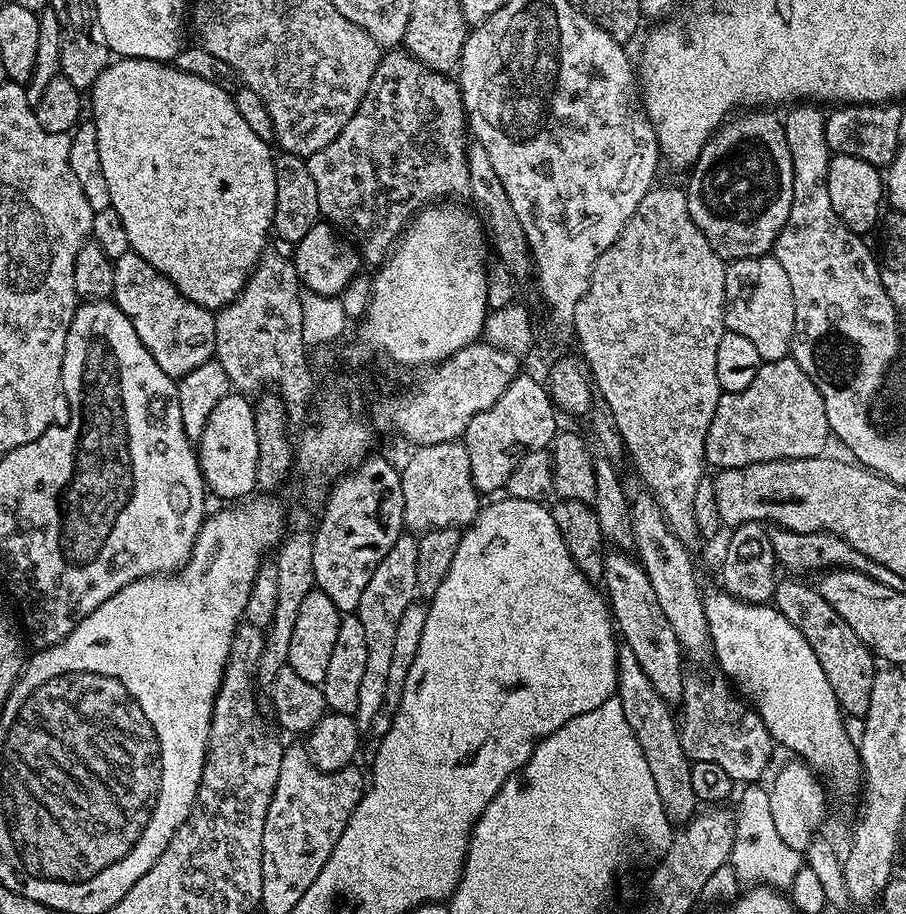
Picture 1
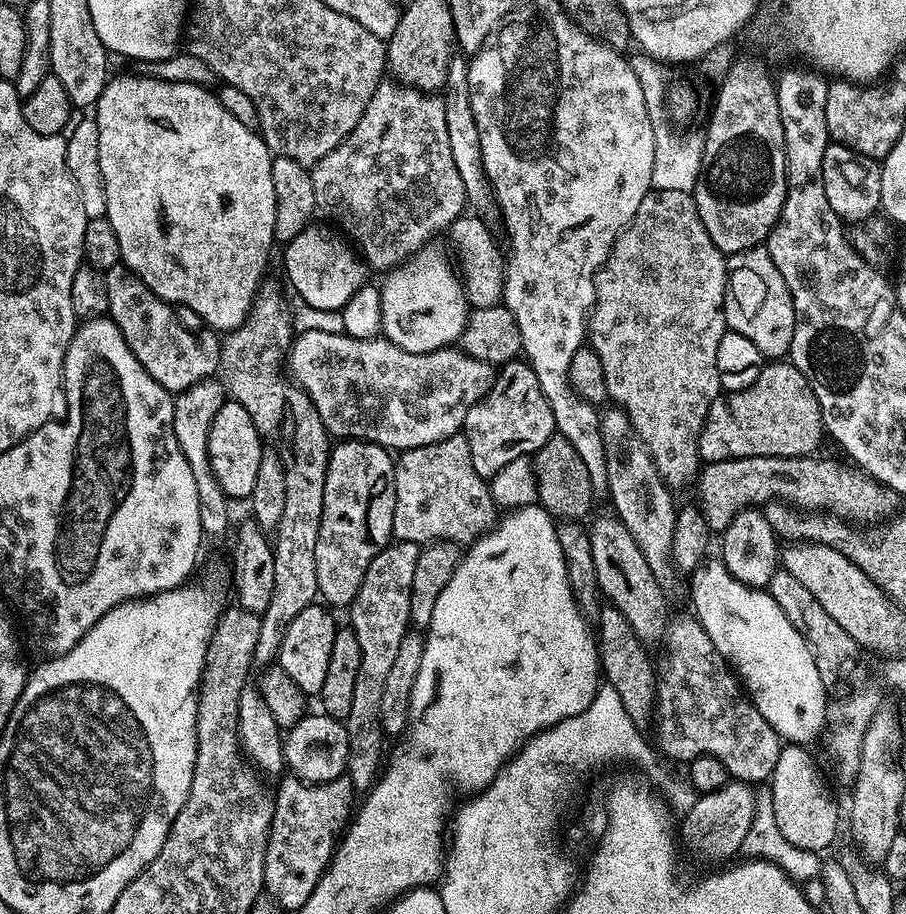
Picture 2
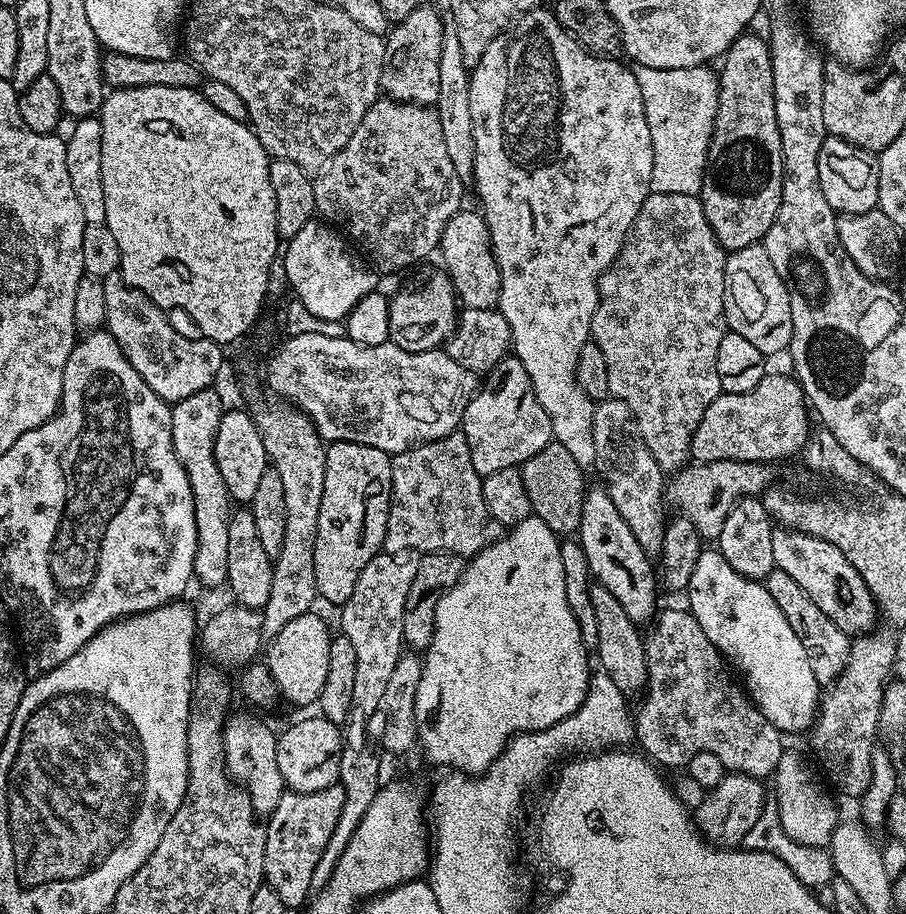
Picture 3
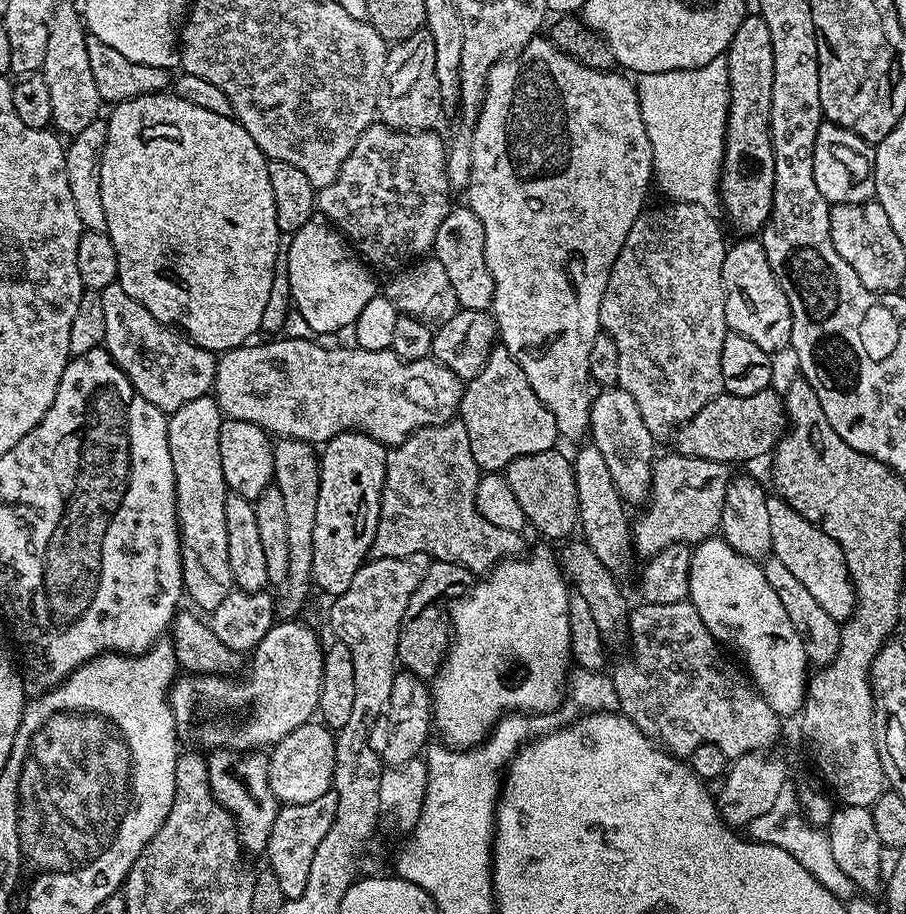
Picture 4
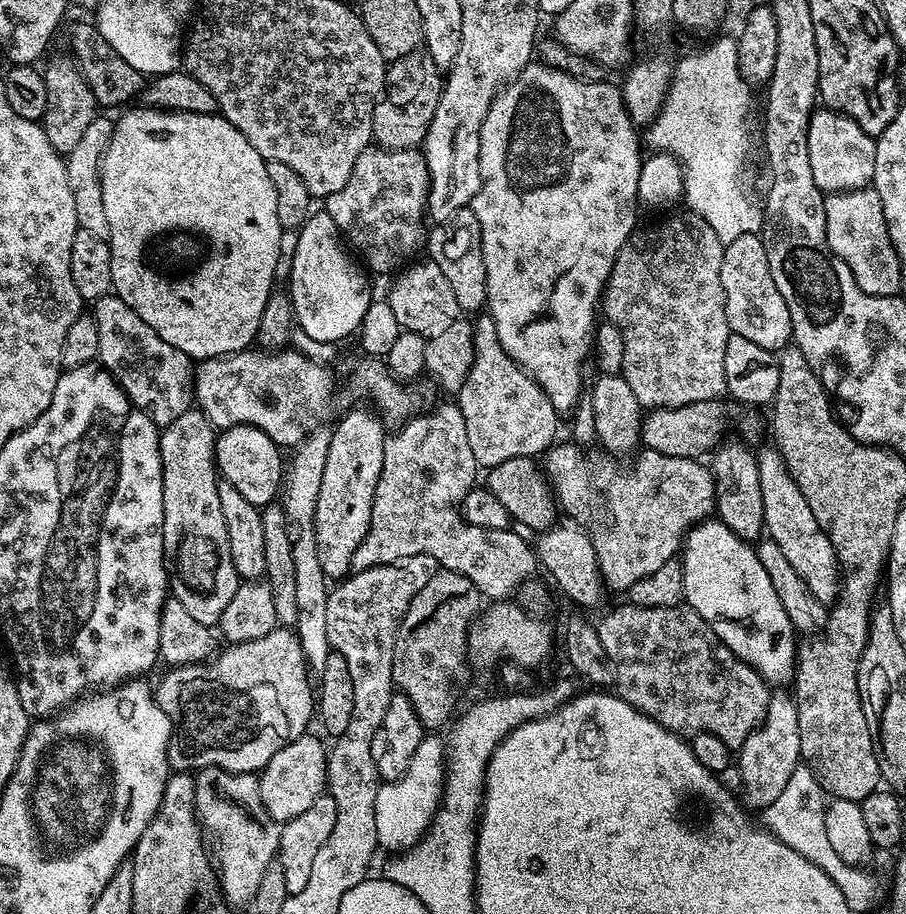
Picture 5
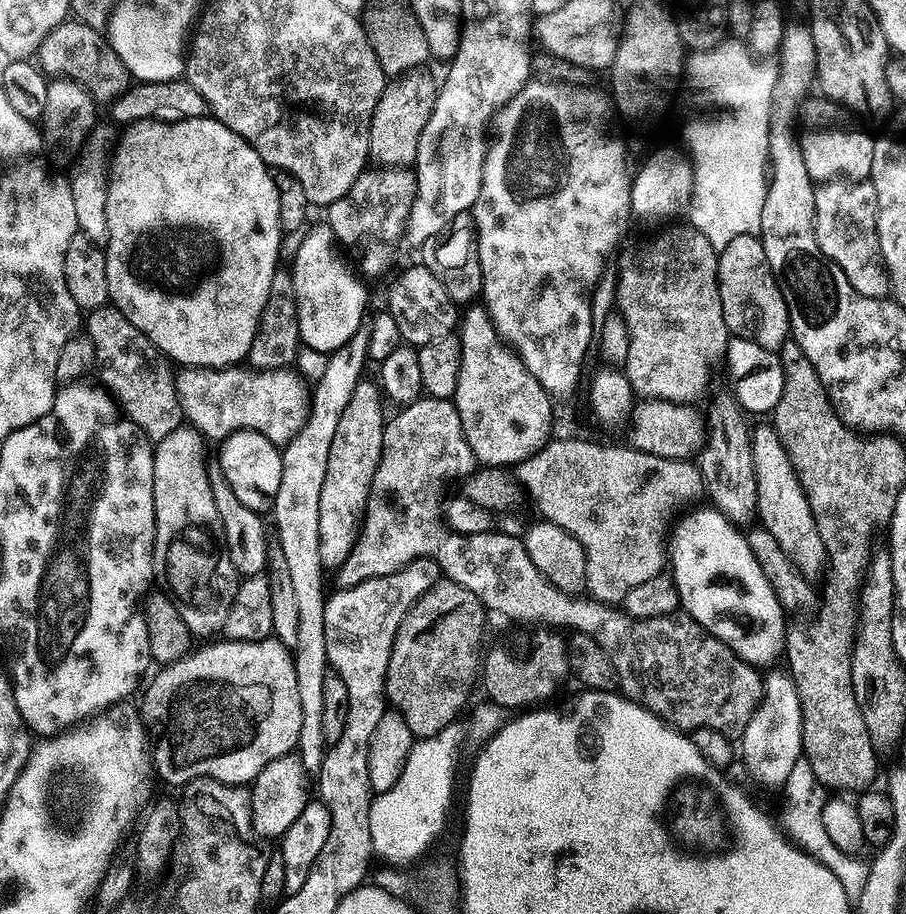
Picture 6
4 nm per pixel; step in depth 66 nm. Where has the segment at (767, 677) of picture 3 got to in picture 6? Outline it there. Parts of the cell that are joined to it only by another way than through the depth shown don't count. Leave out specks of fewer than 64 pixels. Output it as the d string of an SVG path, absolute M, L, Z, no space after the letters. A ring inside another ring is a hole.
M707 507L686 513L677 522L676 529L673 532L671 529L670 539L666 544L666 560L670 565L672 580L676 583L680 608L695 618L707 632L726 642L726 646L733 648L746 663L757 666L775 665L775 660L780 660L784 652L786 609L774 594L770 582L766 582L766 574L762 574L758 558L754 558L750 550L747 535L717 512L715 507Z

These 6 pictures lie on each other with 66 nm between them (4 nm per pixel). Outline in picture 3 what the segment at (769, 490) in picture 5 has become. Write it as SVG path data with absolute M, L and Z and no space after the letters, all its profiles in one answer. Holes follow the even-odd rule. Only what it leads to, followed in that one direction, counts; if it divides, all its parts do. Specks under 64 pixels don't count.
M779 526L773 527L772 533L776 567L790 574L790 578L794 578L794 582L798 582L798 586L802 586L802 590L810 594L810 599L820 607L822 614L826 614L826 618L830 618L830 622L834 622L834 626L838 626L838 630L855 638L871 633L877 627L877 601L872 599L866 582L862 582L862 574L858 574L858 570L850 566L846 554L842 554L838 546L822 538Z

